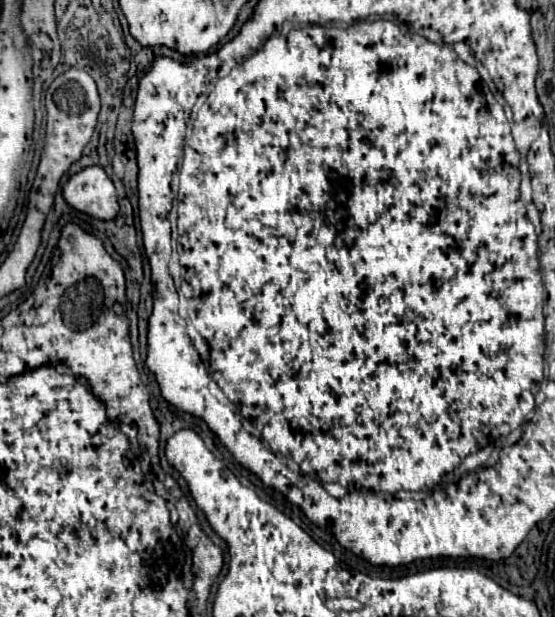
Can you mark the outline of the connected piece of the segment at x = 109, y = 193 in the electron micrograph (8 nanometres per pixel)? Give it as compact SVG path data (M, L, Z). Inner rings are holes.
M85 167L81 173L73 175L63 187L63 197L71 207L95 219L109 221L119 213L113 181L103 167Z

